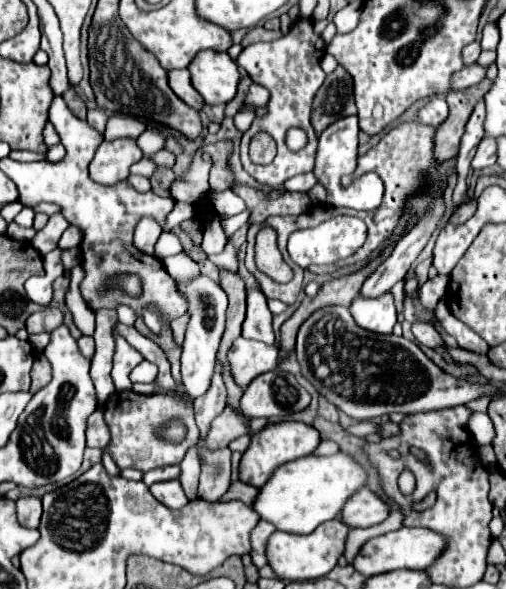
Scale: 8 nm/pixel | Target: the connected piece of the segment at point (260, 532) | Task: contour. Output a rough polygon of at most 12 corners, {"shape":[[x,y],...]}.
{"shape":[[259,521],[251,531],[251,559],[255,567],[267,565],[265,543],[275,527]]}

